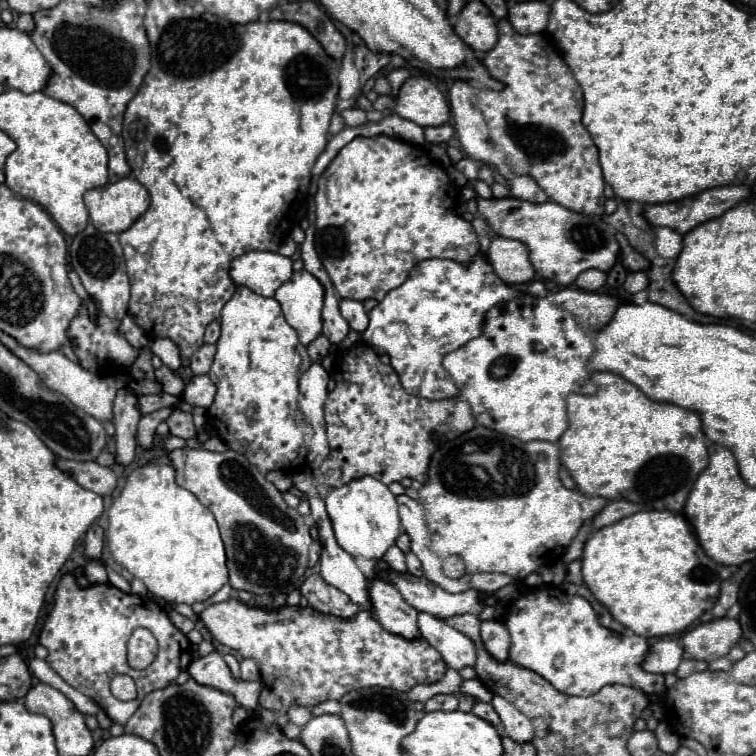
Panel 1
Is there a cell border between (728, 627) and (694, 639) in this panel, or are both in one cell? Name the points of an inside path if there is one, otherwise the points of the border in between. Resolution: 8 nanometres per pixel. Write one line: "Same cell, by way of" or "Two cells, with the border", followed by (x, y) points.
Same cell, by way of (710, 634)

